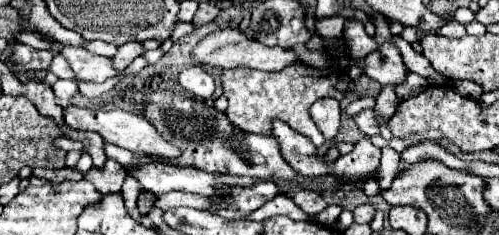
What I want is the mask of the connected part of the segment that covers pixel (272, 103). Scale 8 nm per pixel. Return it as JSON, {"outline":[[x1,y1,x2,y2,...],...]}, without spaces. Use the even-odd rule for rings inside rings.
{"outline":[[345,46,329,52,329,64,323,68,307,66,303,62,295,62,291,66,285,66,279,72,261,72,253,68,239,66,235,70,223,70,221,84,223,84,223,96,229,100,227,118,233,126,241,128,243,132,251,134,265,134,271,136,273,120,281,120,289,124,299,134,307,136,315,146,321,146,325,142,325,136,317,132,317,126,309,114,309,108,319,98,337,98,341,100,345,92,337,90,337,80,347,74,347,62,351,60,349,50]]}

